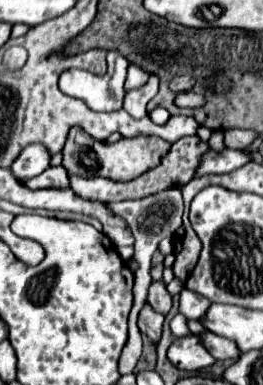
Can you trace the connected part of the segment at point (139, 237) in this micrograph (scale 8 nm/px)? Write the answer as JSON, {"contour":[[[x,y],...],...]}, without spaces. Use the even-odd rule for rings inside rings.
{"contour":[[[169,188],[139,200],[123,200],[123,202],[113,202],[109,208],[121,216],[133,230],[135,236],[135,256],[153,256],[157,250],[157,244],[161,238],[173,236],[175,230],[181,226],[181,216],[183,216],[183,198],[179,188]]]}

